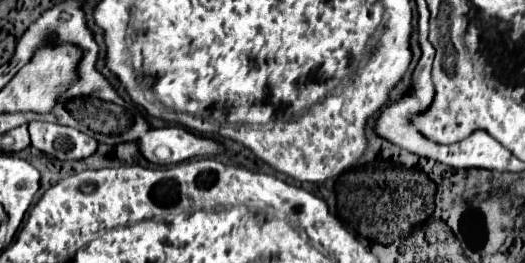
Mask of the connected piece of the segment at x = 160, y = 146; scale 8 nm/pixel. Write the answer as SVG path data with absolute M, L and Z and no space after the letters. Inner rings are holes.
M161 127L147 131L139 139L139 151L155 165L171 165L197 155L217 155L223 147L213 139L197 137L183 127Z

